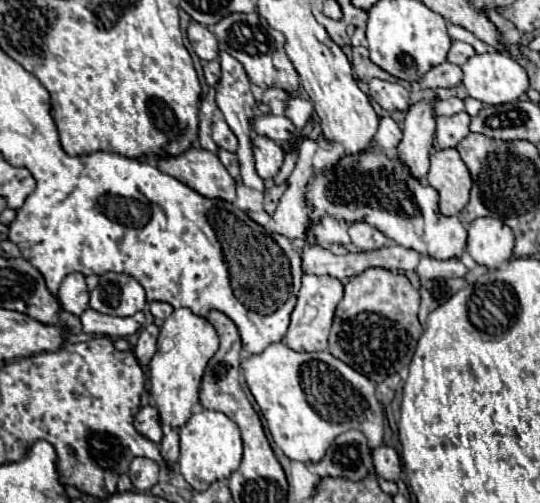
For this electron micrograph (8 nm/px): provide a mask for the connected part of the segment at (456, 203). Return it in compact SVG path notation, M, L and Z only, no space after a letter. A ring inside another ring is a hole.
M456 148L430 154L430 170L426 182L440 194L440 210L446 216L458 214L468 204L472 178Z

